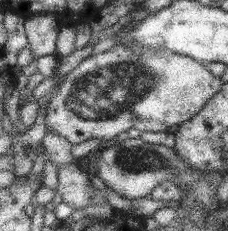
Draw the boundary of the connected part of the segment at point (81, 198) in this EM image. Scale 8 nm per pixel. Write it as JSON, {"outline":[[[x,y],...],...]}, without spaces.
{"outline":[[[59,164],[56,167],[57,187],[55,193],[73,210],[93,204],[95,189],[91,186],[87,175],[75,164]]]}

